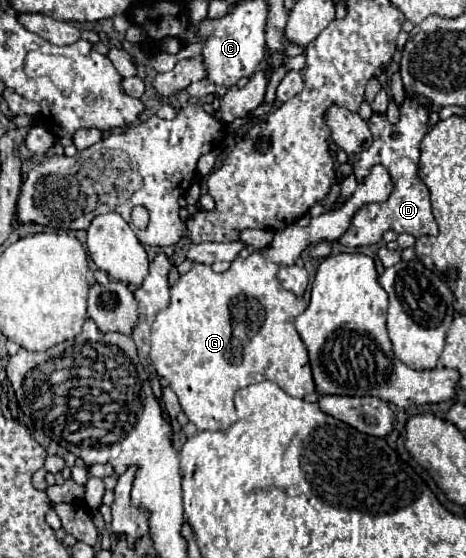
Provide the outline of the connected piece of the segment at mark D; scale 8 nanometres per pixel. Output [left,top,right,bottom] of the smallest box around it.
[337,99,437,247]

